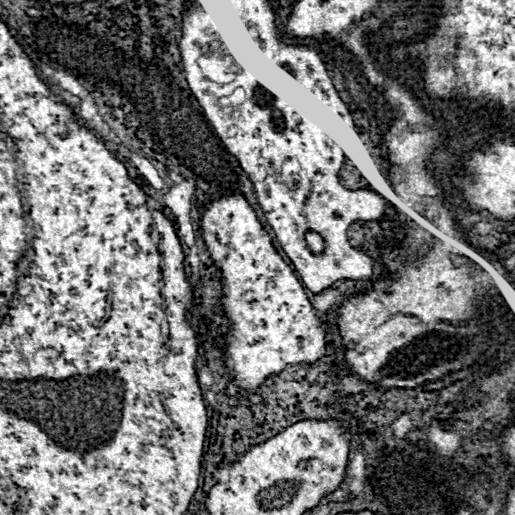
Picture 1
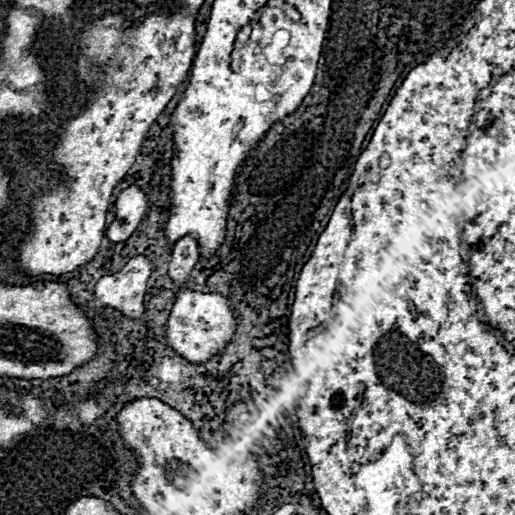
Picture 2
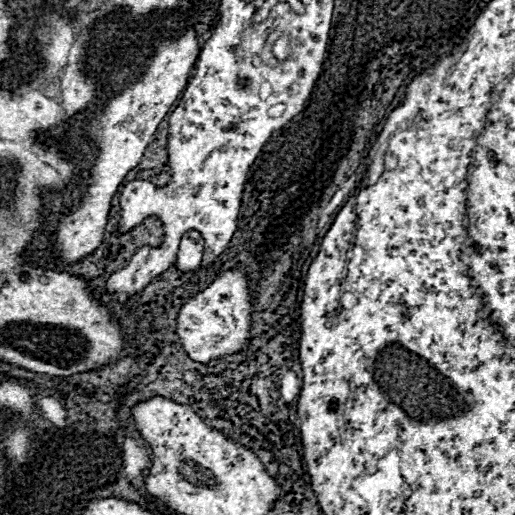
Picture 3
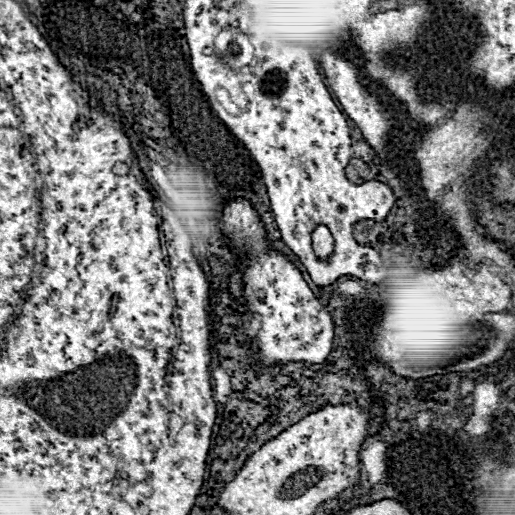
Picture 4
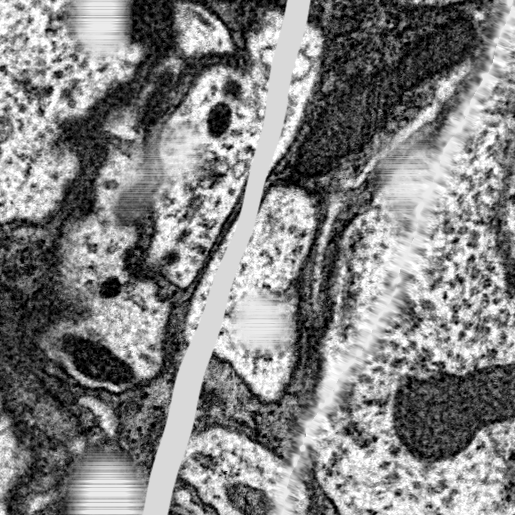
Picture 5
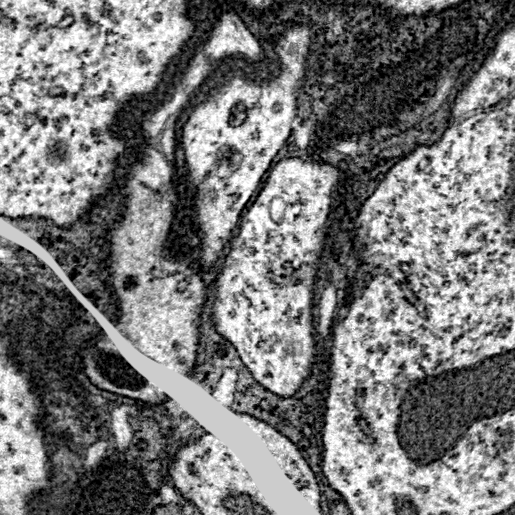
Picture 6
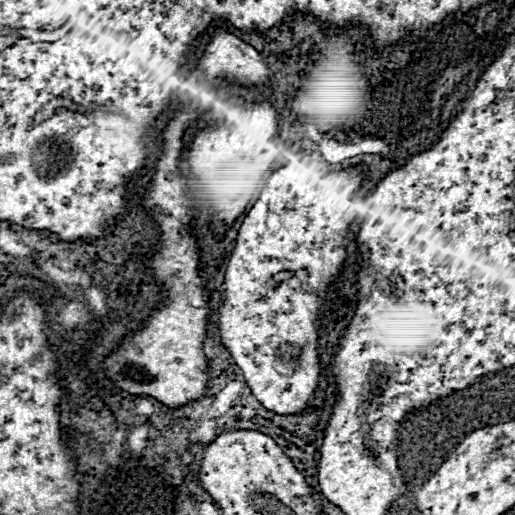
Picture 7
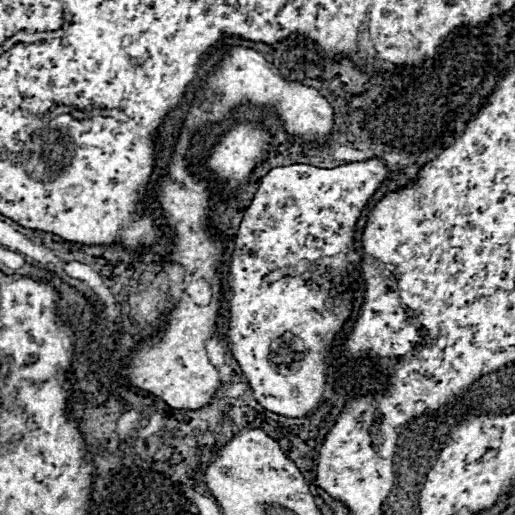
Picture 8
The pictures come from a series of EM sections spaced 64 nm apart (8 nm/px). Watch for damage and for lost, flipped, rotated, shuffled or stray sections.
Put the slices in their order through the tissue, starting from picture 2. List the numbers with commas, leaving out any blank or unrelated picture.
2, 3, 4, 1, 5, 6, 7, 8

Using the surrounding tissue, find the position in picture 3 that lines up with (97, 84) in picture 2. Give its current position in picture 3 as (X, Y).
(102, 80)

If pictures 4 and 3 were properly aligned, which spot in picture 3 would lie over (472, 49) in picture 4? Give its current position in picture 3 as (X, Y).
(42, 49)

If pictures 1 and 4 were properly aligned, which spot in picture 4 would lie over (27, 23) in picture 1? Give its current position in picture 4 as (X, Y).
(40, 12)

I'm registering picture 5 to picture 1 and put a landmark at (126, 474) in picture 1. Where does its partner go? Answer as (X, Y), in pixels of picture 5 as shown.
(392, 469)

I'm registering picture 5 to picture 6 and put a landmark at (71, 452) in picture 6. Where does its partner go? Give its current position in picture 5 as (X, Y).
(68, 452)

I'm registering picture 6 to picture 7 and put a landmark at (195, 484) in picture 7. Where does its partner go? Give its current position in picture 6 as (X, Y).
(183, 490)

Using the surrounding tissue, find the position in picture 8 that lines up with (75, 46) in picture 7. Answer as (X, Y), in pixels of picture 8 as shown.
(70, 44)

